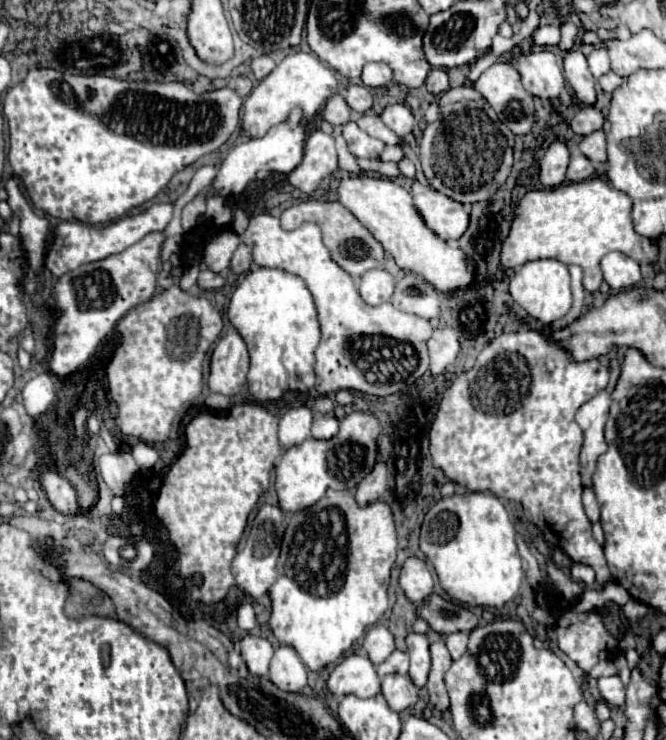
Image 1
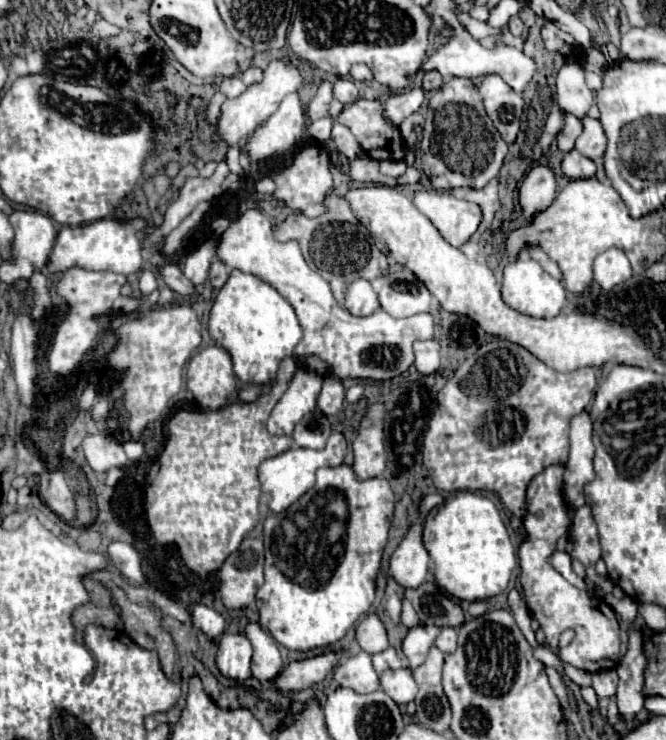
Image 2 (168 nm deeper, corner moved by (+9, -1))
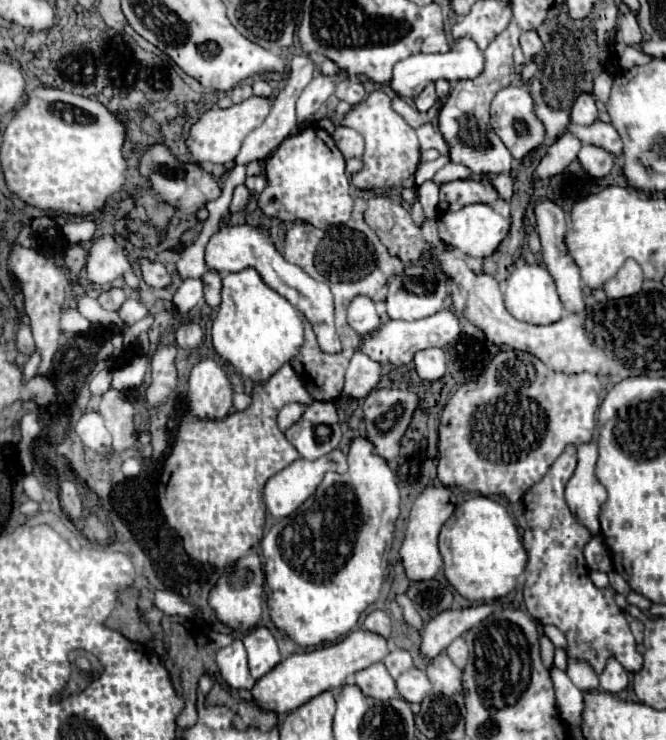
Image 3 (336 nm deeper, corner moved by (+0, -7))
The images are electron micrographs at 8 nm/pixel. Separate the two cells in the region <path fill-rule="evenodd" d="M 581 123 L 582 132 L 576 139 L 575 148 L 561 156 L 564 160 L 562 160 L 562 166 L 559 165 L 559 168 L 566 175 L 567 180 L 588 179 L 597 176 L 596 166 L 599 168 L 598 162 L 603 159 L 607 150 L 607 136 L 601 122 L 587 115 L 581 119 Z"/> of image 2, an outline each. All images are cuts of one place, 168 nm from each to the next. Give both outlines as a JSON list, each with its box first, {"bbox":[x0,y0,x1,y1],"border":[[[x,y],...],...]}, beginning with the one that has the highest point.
[{"bbox":[576,115,607,162],"border":[[[587,115],[581,119],[581,123],[582,132],[576,139],[576,150],[593,161],[600,162],[607,150],[607,136],[601,122]]]},{"bbox":[559,147,599,180],"border":[[[576,147],[570,152],[562,154],[562,166],[559,165],[560,171],[562,171],[567,180],[588,179],[597,176],[596,166],[599,168],[598,162],[588,158]]]}]

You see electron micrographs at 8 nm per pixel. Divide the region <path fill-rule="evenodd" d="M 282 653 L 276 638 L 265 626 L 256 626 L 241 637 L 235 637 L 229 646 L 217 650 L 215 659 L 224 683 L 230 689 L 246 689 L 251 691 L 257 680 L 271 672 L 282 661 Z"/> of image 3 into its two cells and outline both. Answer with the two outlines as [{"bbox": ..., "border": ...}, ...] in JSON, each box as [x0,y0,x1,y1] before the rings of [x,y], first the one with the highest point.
[{"bbox":[241,626,282,681],"border":[[[256,626],[242,635],[241,639],[248,654],[250,674],[256,681],[282,661],[278,641],[265,626]]]},{"bbox":[215,637,256,691],"border":[[[235,637],[229,646],[217,650],[215,659],[224,683],[230,689],[246,689],[251,691],[256,682],[251,676],[248,654],[241,637]]]}]

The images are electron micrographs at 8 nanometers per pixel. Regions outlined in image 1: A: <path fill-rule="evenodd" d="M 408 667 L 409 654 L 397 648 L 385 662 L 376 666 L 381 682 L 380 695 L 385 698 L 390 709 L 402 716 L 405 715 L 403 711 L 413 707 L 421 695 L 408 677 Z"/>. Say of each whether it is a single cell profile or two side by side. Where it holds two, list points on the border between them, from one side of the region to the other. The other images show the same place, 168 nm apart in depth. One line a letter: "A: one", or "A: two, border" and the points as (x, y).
A: two, border (407, 676), (389, 673), (384, 674), (380, 678)

